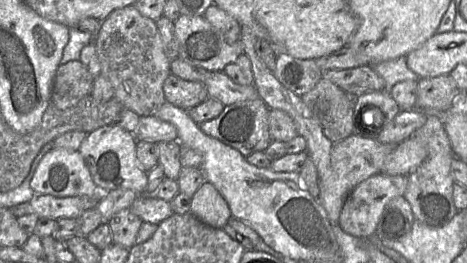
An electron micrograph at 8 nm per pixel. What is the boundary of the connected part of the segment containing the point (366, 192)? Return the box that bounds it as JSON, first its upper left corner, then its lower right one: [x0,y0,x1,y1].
[339,173,408,239]

